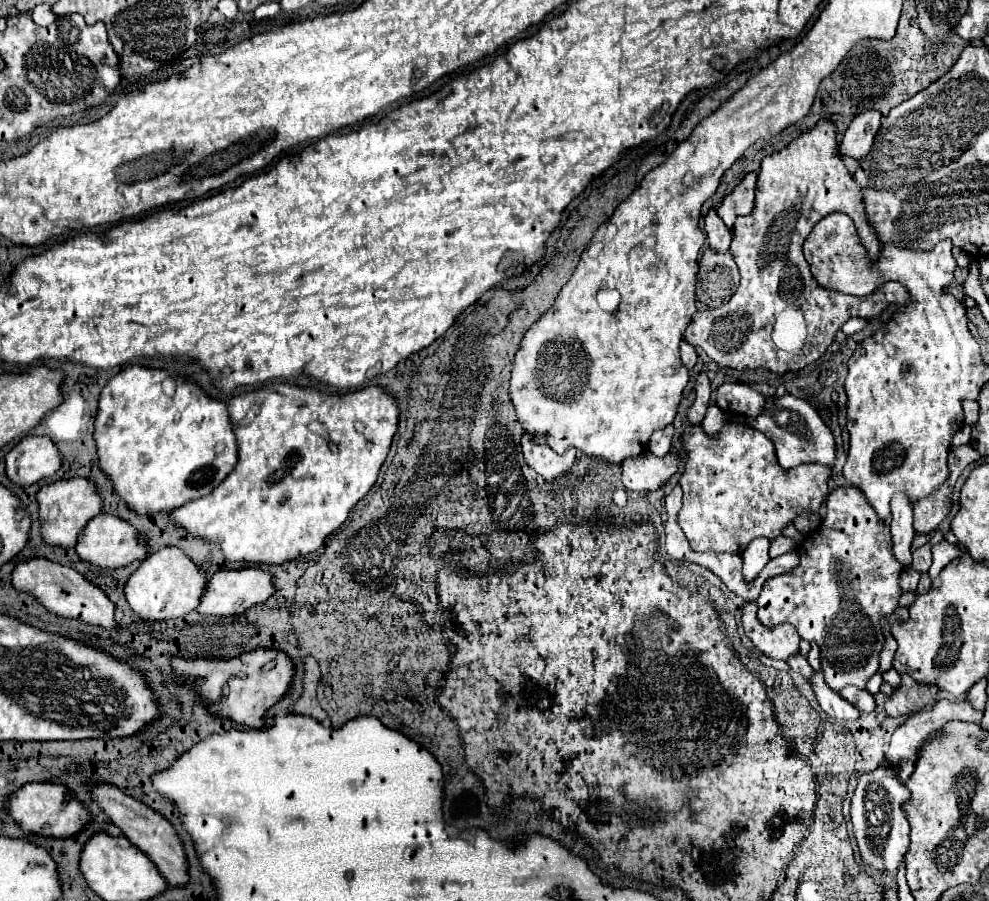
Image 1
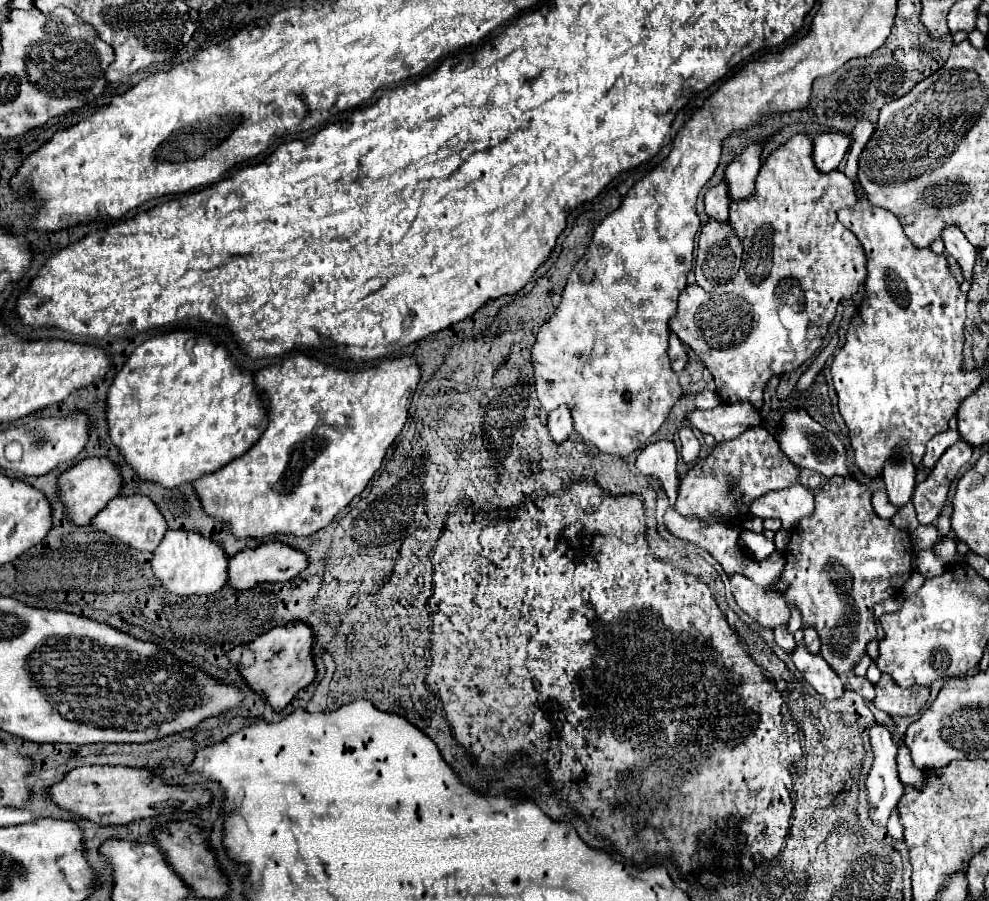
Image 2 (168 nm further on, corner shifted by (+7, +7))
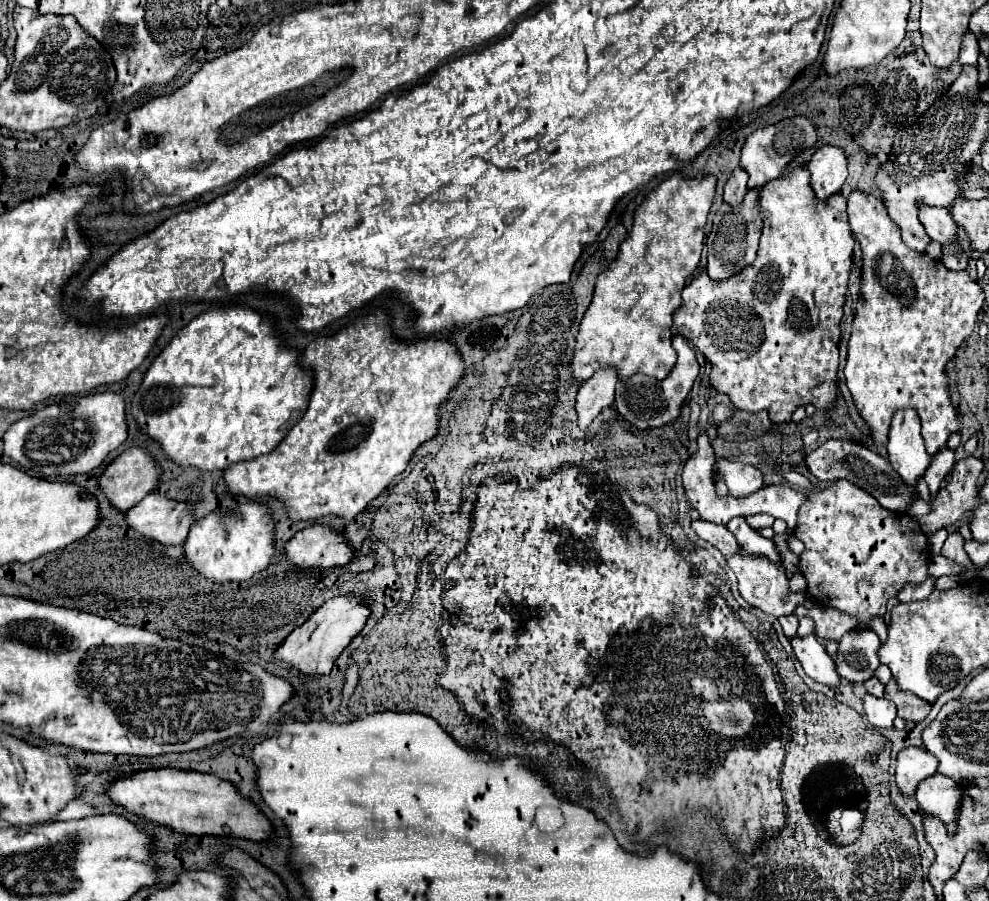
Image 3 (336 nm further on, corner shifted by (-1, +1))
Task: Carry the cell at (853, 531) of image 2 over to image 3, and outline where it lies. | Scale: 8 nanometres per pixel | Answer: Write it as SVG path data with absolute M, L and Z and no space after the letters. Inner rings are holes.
M845 479L807 495L795 535L805 543L799 571L807 579L809 595L855 615L859 629L865 629L875 615L885 615L887 599L895 597L905 583L923 583L929 575L929 547L919 523L909 515L883 509L867 491Z

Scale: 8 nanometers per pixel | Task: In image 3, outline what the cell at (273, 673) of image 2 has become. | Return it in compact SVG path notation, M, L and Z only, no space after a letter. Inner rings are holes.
M341 595L335 599L329 599L311 615L311 619L307 619L283 641L283 645L275 651L275 659L289 663L291 667L299 669L305 675L329 675L335 659L351 643L351 639L359 635L361 629L365 627L369 613L371 611L363 601L363 597Z

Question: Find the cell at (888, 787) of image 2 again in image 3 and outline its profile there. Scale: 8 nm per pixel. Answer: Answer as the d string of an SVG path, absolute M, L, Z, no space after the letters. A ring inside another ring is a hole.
M867 693L863 697L863 707L865 707L869 723L873 723L875 727L879 727L879 729L893 727L893 719L897 717L897 709L895 709L895 705L891 705L891 701L879 699L879 697Z

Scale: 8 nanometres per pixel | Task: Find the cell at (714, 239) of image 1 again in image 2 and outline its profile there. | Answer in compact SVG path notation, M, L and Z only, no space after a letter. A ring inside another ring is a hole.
M719 183L705 193L705 213L719 223L727 223L727 211L729 211L727 185Z

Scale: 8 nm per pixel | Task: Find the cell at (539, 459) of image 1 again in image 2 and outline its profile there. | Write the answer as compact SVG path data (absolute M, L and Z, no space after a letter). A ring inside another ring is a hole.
M559 407L559 409L551 411L549 419L547 419L547 429L549 429L553 443L557 443L557 445L563 443L573 431L573 419L571 419L569 407Z

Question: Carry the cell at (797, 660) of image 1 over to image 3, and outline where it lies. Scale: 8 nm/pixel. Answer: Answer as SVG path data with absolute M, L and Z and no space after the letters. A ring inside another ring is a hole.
M795 613L783 615L783 617L779 617L779 621L781 621L781 627L787 637L793 637L797 633L797 615Z

